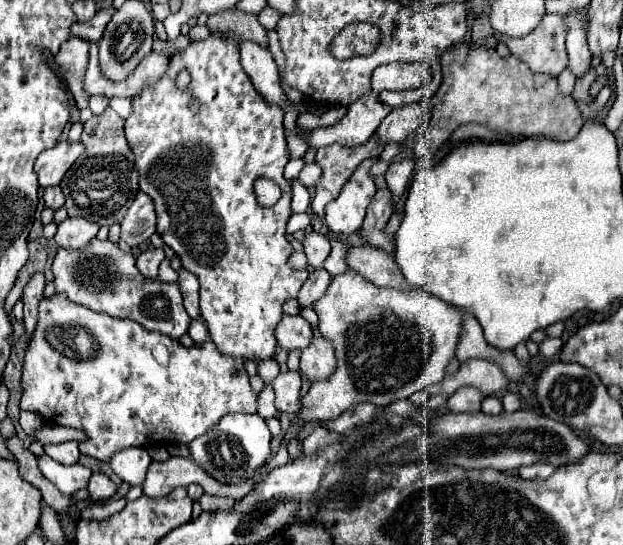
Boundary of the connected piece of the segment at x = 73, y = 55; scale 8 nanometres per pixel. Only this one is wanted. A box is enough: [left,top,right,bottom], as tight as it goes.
[53,38,89,108]

